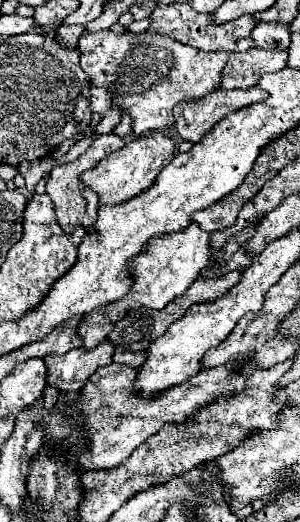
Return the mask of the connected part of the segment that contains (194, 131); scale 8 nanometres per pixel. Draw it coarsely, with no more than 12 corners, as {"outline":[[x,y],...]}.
{"outline":[[258,86],[214,90],[174,108],[182,140],[196,144],[224,116],[266,100]]}

